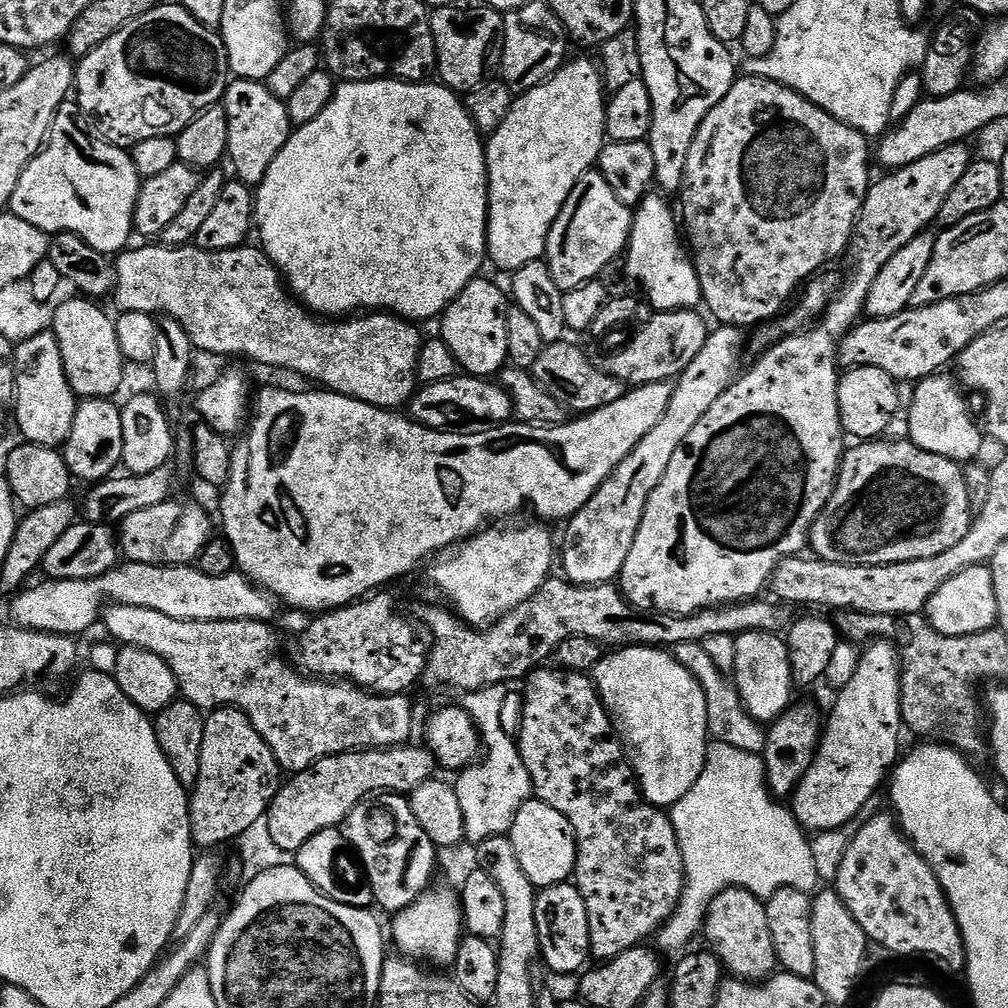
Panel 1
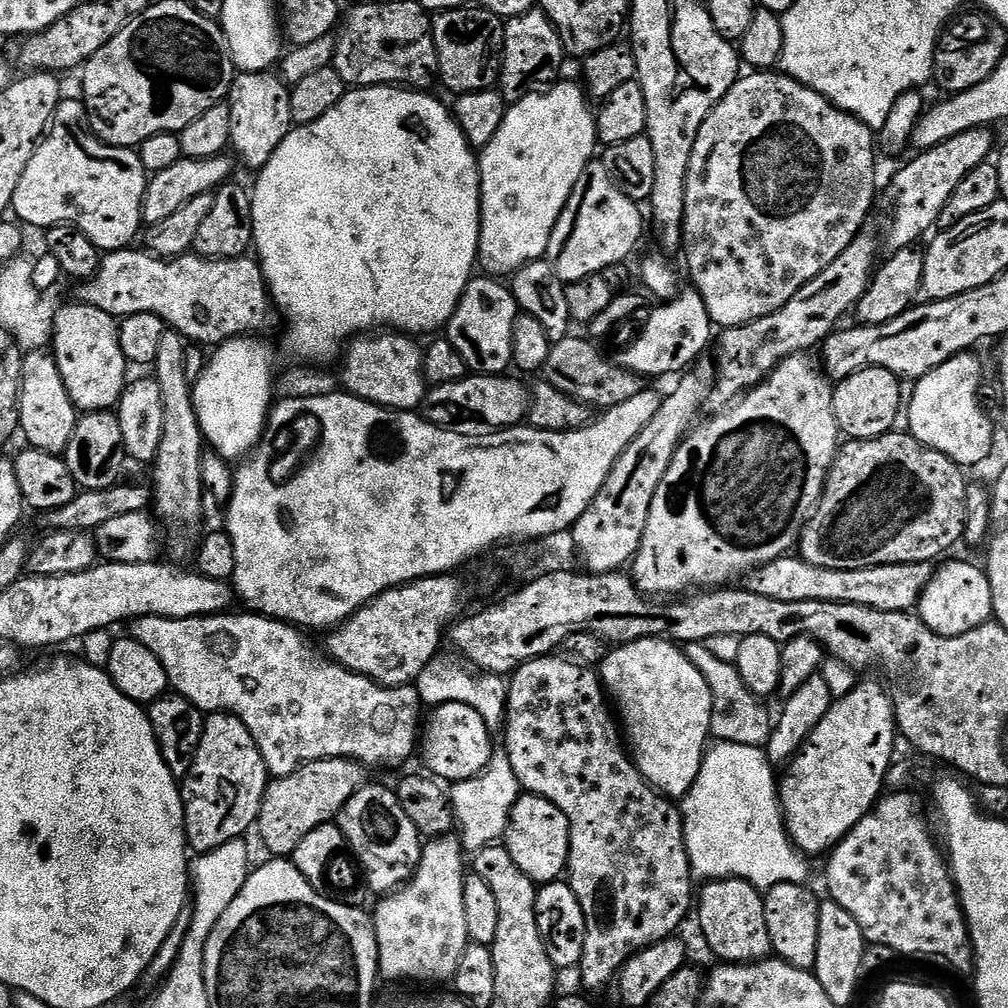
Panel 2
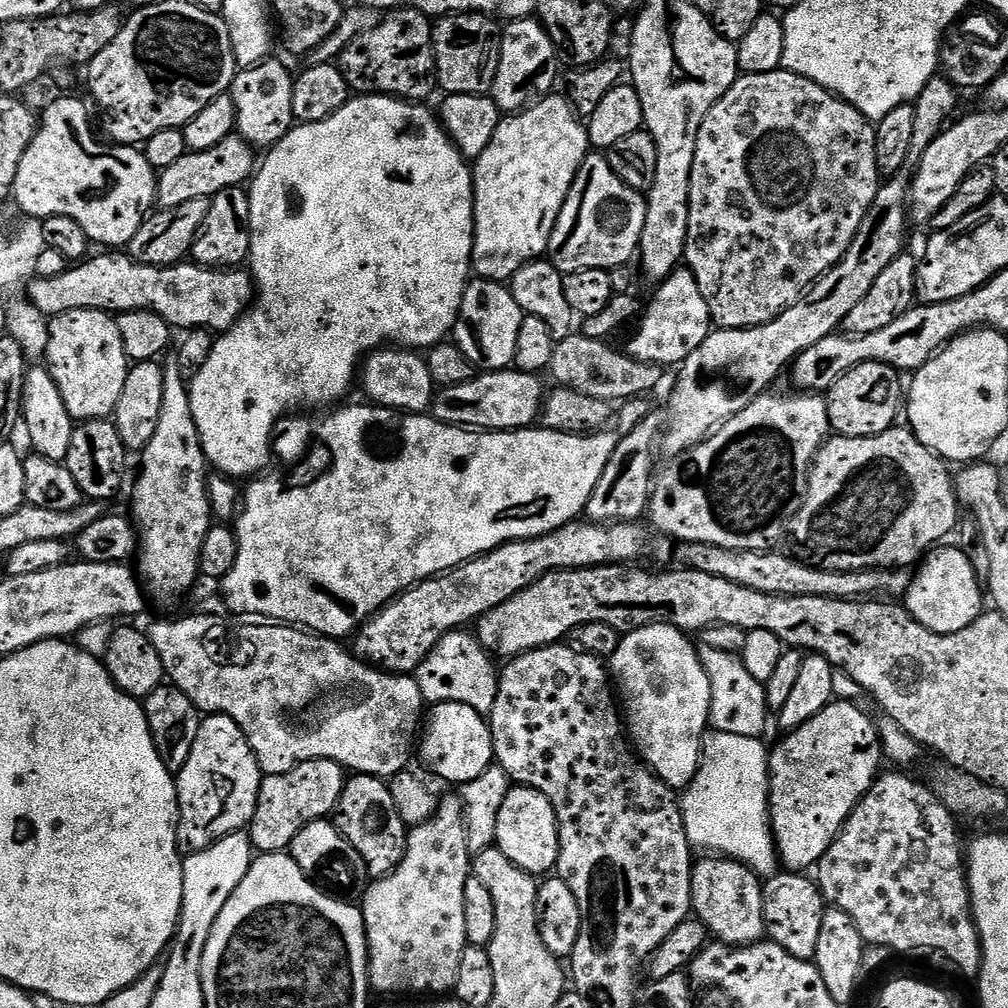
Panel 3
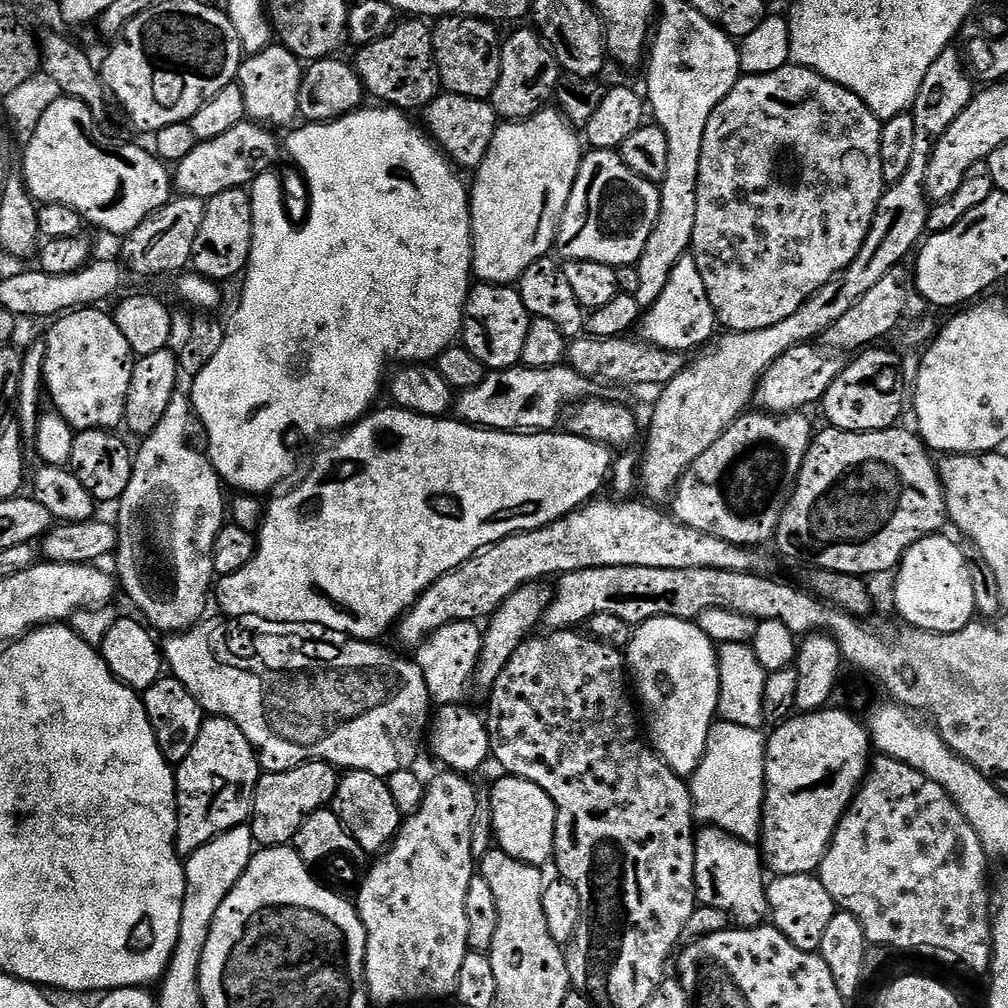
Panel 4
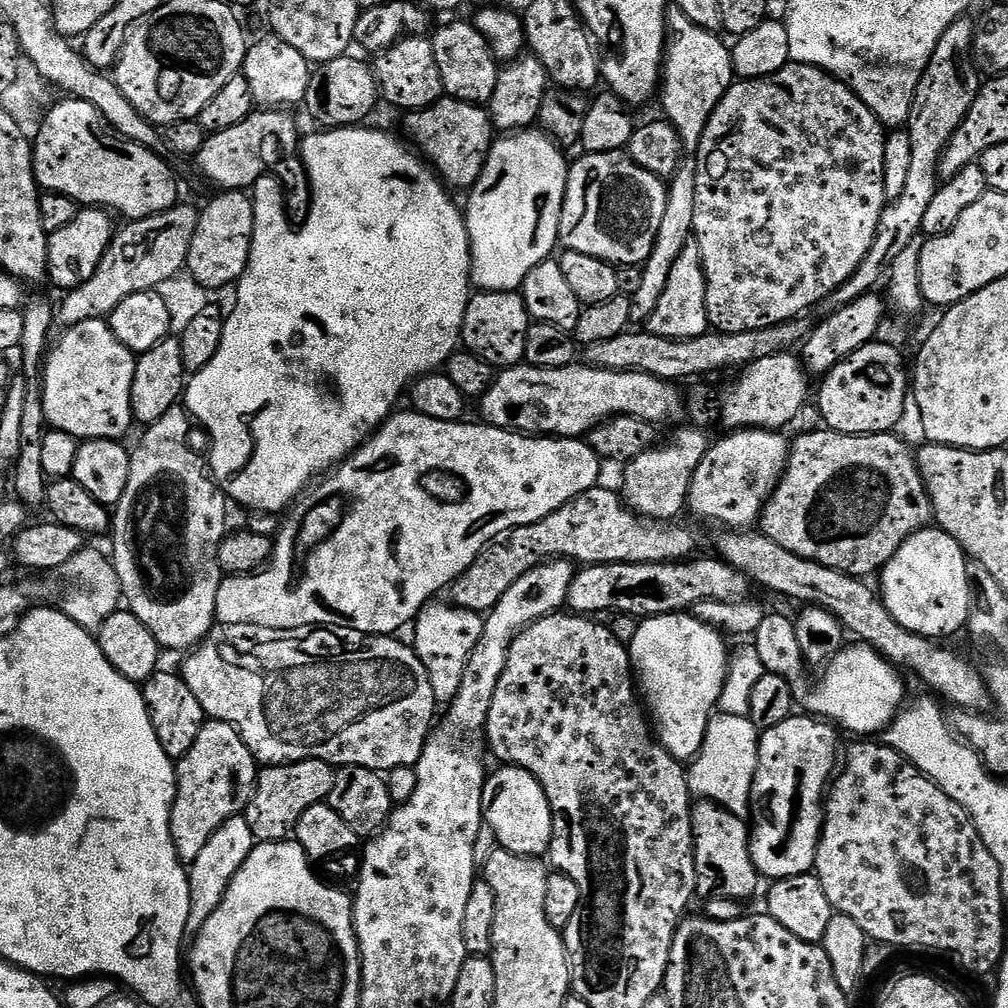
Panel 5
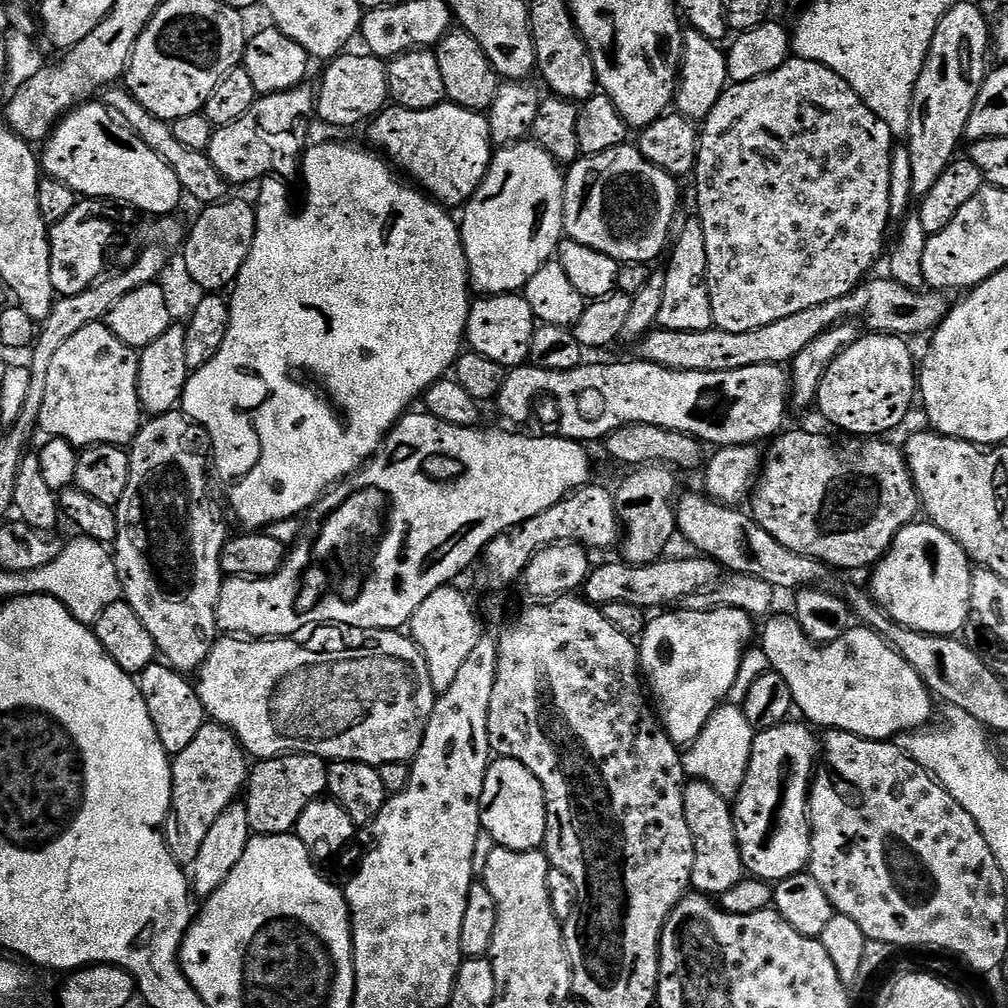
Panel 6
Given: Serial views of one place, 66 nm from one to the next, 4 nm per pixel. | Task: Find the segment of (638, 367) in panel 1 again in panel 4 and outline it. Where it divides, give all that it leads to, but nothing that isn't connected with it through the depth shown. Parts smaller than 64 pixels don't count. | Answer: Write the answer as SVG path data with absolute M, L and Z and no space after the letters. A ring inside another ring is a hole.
M691 254L678 258L678 266L670 270L670 282L666 282L666 290L662 290L658 302L654 302L654 306L641 315L638 332L646 344L685 354L703 349L717 335L718 321L714 306L710 306L702 274L698 274L698 262L694 262Z

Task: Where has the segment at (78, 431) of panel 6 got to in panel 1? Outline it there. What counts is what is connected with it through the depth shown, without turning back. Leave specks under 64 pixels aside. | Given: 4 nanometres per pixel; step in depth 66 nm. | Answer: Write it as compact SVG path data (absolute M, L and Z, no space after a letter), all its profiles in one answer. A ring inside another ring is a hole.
M88 298L75 299L61 299L55 305L50 329L56 336L58 350L62 350L62 366L66 370L66 378L77 398L106 400L115 397L126 369L124 355L118 346L116 321L96 305L99 303Z

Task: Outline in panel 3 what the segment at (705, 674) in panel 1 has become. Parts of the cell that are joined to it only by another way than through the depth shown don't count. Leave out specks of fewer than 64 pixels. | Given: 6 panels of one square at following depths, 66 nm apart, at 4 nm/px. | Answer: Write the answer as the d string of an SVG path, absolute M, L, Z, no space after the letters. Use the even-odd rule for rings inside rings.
M703 646L699 649L700 661L706 670L706 678L710 678L710 714L708 722L711 731L722 734L738 734L742 738L761 739L768 728L770 709L766 702L765 681L754 678L750 670L746 670L743 655L726 648Z

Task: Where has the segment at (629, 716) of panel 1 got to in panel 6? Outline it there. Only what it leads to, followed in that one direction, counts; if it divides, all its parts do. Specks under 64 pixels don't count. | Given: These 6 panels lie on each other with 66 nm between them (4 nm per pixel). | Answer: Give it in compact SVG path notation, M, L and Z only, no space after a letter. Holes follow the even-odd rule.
M713 606L707 610L687 610L688 612L676 611L680 610L661 611L659 614L653 615L656 616L653 620L651 617L651 619L645 623L644 634L639 637L638 640L638 647L640 650L640 671L643 679L646 681L647 691L650 693L651 699L654 701L654 708L659 715L660 723L663 724L664 729L668 731L668 737L670 737L677 746L690 746L698 738L698 734L702 734L702 726L706 726L710 714L717 711L717 709L727 701L728 695L730 694L730 686L734 686L734 678L738 678L740 659L743 658L749 645L753 643L754 632L752 636L752 624L754 624L754 620L753 617L748 615L748 613L738 610L737 608Z

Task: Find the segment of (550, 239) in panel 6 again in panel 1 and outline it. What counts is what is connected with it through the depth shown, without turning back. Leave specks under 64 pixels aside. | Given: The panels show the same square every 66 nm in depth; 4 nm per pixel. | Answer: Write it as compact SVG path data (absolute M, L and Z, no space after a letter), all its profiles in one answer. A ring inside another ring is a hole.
M569 59L564 67L559 68L545 84L540 84L529 92L519 93L513 99L512 105L510 106L510 114L506 114L502 126L498 126L498 130L494 130L487 137L486 147L484 149L486 166L488 167L488 250L486 256L491 263L493 260L505 274L517 272L522 266L526 266L530 262L539 260L544 256L544 251L548 245L548 235L554 226L554 222L558 218L558 214L562 210L562 206L566 202L566 198L570 198L570 190L574 190L578 178L582 178L582 174L593 171L594 165L599 161L600 151L606 143L607 109L604 78L600 75L599 67L593 61L591 64L588 60Z

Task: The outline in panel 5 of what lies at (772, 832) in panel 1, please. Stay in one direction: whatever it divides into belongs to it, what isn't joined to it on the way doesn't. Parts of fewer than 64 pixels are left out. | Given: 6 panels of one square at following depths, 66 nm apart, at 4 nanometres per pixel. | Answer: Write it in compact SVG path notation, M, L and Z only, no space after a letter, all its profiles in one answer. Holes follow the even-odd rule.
M713 715L708 721L700 752L687 769L688 791L700 800L712 800L733 815L743 817L750 808L759 745L760 732L747 716Z

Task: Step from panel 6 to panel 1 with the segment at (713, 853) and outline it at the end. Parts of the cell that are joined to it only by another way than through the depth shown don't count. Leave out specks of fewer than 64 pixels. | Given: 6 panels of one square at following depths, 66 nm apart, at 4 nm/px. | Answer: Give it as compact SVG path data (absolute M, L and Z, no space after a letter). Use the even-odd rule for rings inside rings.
M745 888L722 890L708 907L702 940L720 959L729 977L749 982L763 982L777 971L774 938L770 938L770 921L766 919L766 903Z

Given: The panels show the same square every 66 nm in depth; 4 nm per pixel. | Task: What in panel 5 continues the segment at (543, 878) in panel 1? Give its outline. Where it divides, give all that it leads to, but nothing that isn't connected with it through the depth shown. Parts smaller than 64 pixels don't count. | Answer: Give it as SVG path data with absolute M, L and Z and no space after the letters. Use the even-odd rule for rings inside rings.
M511 766L497 767L497 772L487 777L484 782L484 823L494 830L497 845L519 856L543 857L552 841L552 807L542 790L542 786L521 768Z

